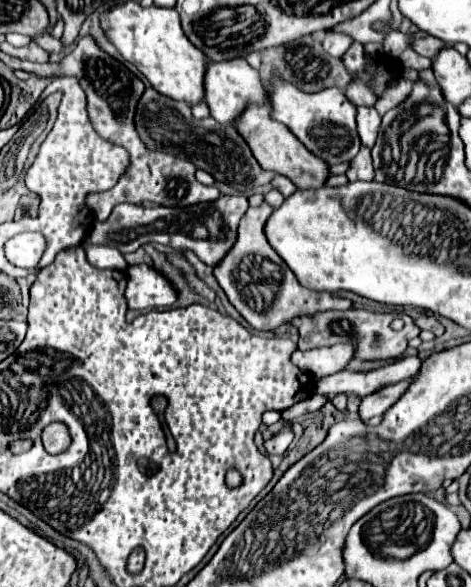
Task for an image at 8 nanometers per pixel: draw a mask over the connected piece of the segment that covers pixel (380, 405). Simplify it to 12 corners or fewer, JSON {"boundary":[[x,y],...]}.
{"boundary":[[412,379],[382,387],[360,403],[368,421],[384,415],[406,393]]}

